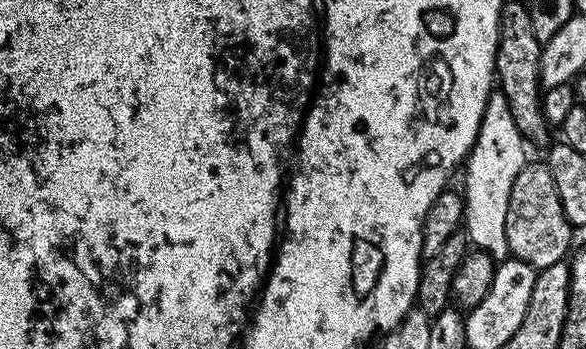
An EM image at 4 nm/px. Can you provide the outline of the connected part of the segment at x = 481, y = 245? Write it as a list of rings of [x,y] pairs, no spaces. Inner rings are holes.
[[[501,94],[495,95],[487,104],[476,142],[472,146],[470,155],[464,161],[464,172],[466,168],[466,210],[464,213],[464,231],[469,243],[479,252],[487,252],[496,262],[507,259],[508,249],[506,247],[506,223],[508,222],[508,198],[512,198],[512,182],[516,182],[516,174],[528,163],[526,156],[528,141],[520,134],[516,126],[516,118],[512,118],[512,110],[508,106],[508,98]]]

